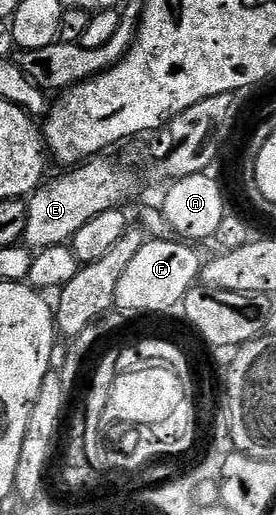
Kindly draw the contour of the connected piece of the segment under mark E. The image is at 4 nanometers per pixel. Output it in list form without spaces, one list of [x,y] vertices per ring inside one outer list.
[[[94,157],[72,169],[66,170],[65,175],[58,179],[50,178],[41,184],[32,195],[28,196],[25,212],[27,221],[25,222],[25,233],[23,243],[26,248],[40,249],[43,247],[59,247],[68,244],[83,225],[87,225],[89,219],[93,219],[99,213],[104,211],[118,210],[122,205],[121,202],[129,195],[129,190],[133,187],[134,177],[128,170],[122,169],[116,162],[105,159],[109,157]]]

